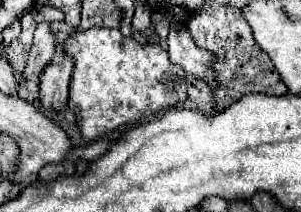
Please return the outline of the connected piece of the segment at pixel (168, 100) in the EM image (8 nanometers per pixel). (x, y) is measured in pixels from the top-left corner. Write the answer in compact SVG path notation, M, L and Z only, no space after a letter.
M91 27L87 31L79 31L73 37L67 37L63 43L67 55L75 59L71 83L69 83L69 109L77 117L77 125L81 129L81 137L85 141L93 141L109 131L117 131L123 125L135 125L141 119L161 111L171 109L179 101L187 99L185 87L185 71L169 61L169 55L163 47L151 43L137 43L133 37L123 37L119 29L97 29Z

